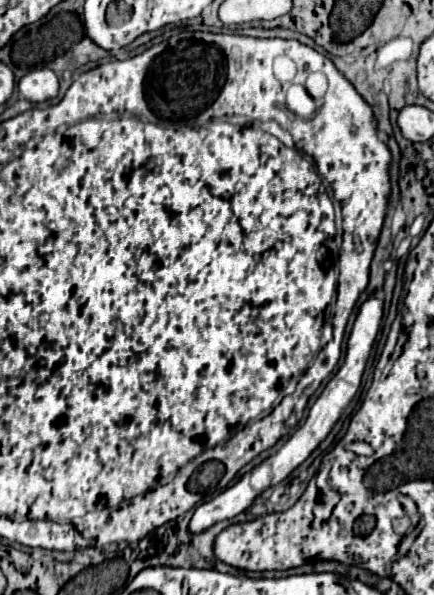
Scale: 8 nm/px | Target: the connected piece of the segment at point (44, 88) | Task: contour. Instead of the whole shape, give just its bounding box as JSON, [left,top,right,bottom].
[18,68,58,102]

